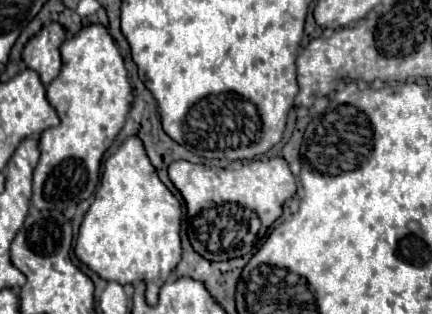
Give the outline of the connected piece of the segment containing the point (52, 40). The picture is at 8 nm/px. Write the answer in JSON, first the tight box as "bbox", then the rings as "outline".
{"bbox":[22,22,66,84],"outline":[[[52,22],[44,26],[36,36],[32,36],[24,46],[22,58],[26,66],[36,70],[44,84],[50,84],[62,68],[60,42],[64,42],[64,38],[66,38],[64,26],[58,22]]]}

